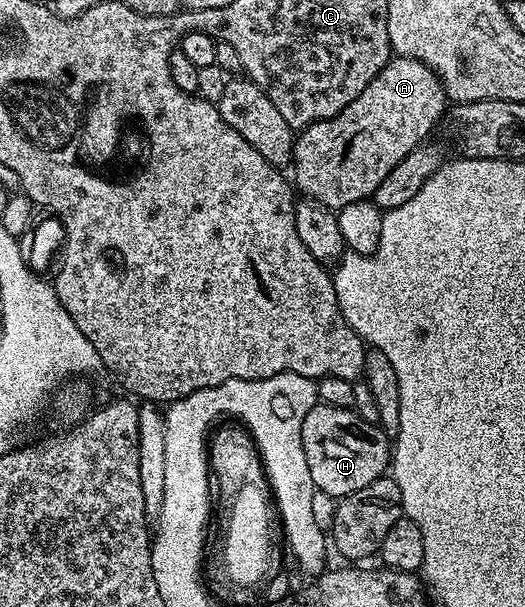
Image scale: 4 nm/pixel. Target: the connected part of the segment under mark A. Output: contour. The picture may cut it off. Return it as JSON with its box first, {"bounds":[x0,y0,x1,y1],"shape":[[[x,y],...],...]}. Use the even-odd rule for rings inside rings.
{"bounds":[294,56,443,211],"shape":[[[392,56],[349,107],[336,117],[307,126],[295,137],[294,188],[330,211],[374,198],[381,179],[428,140],[426,137],[443,113],[443,101],[443,87],[430,67],[411,57]]]}

